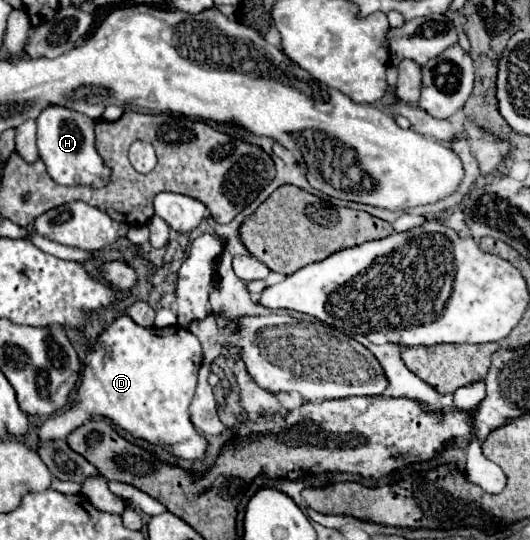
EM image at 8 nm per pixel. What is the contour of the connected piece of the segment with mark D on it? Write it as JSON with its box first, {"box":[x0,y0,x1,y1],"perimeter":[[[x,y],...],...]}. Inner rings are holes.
{"box":[40,313,206,459],"perimeter":[[[124,313],[98,335],[84,359],[74,403],[46,417],[40,427],[40,439],[66,439],[90,417],[102,415],[134,437],[172,449],[178,457],[200,459],[206,451],[206,439],[194,429],[188,415],[200,363],[200,341],[188,329],[180,325],[146,329]]]}

